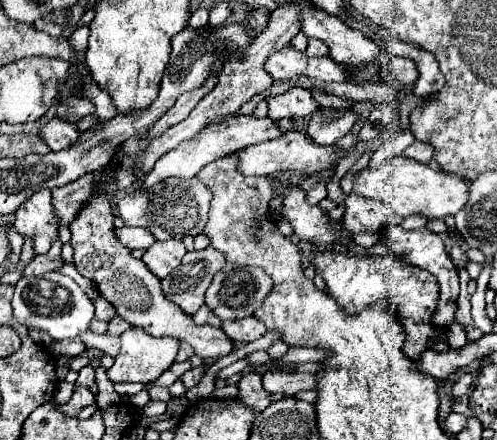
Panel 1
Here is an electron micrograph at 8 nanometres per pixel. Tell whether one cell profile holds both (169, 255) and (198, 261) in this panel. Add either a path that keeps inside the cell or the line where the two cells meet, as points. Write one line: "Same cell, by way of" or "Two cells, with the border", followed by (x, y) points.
Two cells, with the border (160, 280), (166, 278), (175, 268), (177, 268), (177, 266), (182, 262), (183, 256), (185, 256), (185, 254), (188, 252)

